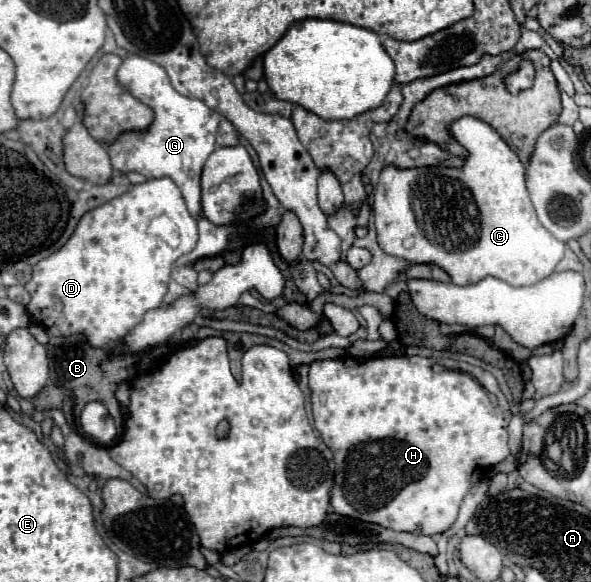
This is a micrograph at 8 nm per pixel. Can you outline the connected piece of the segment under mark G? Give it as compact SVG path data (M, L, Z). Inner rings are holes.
M127 56L117 72L119 84L123 84L135 98L153 108L155 120L145 132L123 134L113 146L109 146L109 156L113 168L127 172L139 172L145 178L171 178L187 204L193 218L201 216L201 170L209 154L217 148L215 136L221 122L221 114L211 110L205 102L179 94L165 72L163 66L141 58Z

